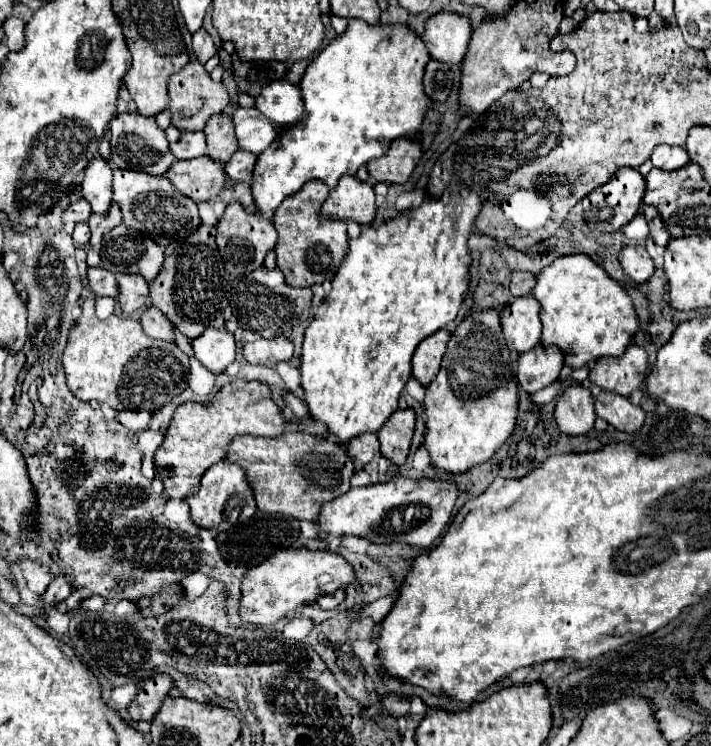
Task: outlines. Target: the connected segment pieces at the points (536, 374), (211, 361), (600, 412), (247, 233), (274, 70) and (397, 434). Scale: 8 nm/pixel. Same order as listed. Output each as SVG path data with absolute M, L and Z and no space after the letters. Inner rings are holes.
M538 345L526 353L520 355L518 359L518 383L528 391L528 393L536 393L542 387L550 385L552 381L558 379L560 369L564 365L564 353L560 353L560 349L556 349L554 345Z
M206 329L192 341L194 357L212 373L224 373L224 369L236 361L236 339L228 331Z
M600 391L598 397L594 397L596 415L608 421L618 431L638 431L644 423L644 411L638 405L632 405L628 397L620 397L618 393Z
M232 201L216 225L216 243L218 243L218 251L222 255L226 271L232 275L246 275L246 273L258 269L264 263L266 253L270 249L274 249L276 229L274 229L272 221L266 219L262 213L246 211L242 203Z
M234 53L232 55L234 61L234 79L236 85L240 89L240 93L246 93L250 97L254 97L256 93L260 93L260 89L264 89L264 85L276 81L276 79L284 79L288 67L284 63L278 61L256 61L256 63L246 63L240 61L240 57Z
M398 409L378 431L380 453L388 457L394 465L406 463L414 437L414 427L416 427L414 409Z

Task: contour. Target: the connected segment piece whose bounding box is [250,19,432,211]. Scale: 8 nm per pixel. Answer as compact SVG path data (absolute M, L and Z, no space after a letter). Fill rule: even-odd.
M350 19L346 31L338 35L318 57L314 57L300 81L304 99L302 123L282 131L270 149L258 155L250 181L258 211L276 209L310 179L322 179L332 189L342 175L356 175L360 165L384 155L396 137L418 133L422 129L424 115L432 105L432 99L426 97L422 85L424 63L430 59L428 49L424 49L424 43L408 25L366 25L366 21Z

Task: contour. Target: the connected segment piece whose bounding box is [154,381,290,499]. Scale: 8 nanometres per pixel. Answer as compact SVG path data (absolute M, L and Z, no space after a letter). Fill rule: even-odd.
M232 381L230 385L224 385L216 393L216 397L210 403L206 403L206 405L196 403L196 401L182 403L174 411L174 417L172 417L170 427L166 431L166 439L160 445L160 449L156 451L156 455L154 455L154 465L156 465L156 469L160 471L160 475L164 479L164 493L168 497L176 497L176 499L190 497L192 493L196 493L196 489L200 489L200 477L204 475L204 471L208 467L212 467L214 463L226 459L228 445L232 443L234 437L246 435L246 433L262 435L262 437L278 437L278 435L284 435L288 431L288 425L290 425L290 421L284 417L282 407L272 399L270 385L268 383L260 383L260 381L250 381L250 383Z

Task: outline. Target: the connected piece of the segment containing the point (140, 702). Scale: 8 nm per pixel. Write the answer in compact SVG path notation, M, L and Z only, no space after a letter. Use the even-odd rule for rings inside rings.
M152 675L150 679L142 681L138 687L136 699L130 703L128 713L132 721L152 721L160 705L170 695L174 681L168 675Z

